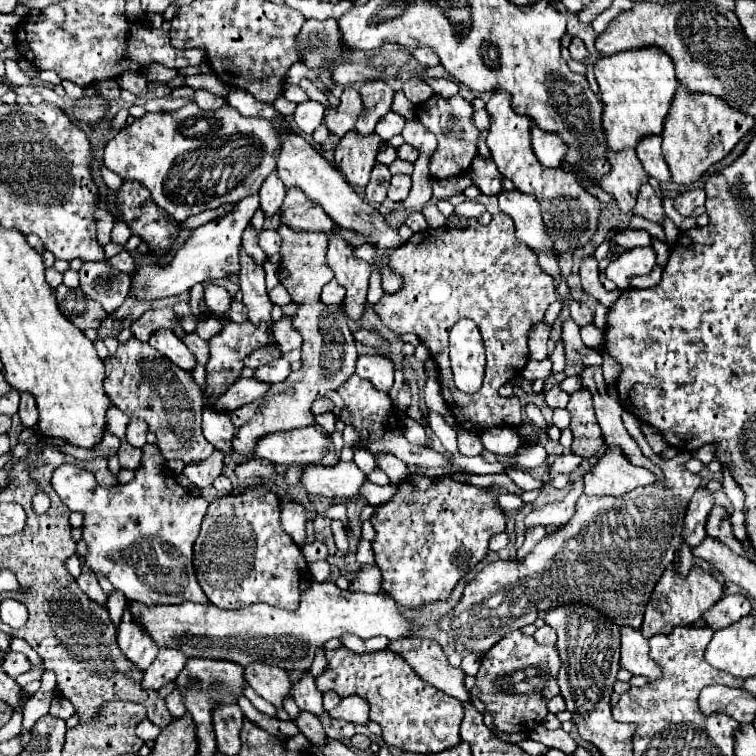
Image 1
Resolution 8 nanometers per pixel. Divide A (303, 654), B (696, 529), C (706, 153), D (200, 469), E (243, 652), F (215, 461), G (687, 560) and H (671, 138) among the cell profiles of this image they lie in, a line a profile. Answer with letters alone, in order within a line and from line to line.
A E
B
C H
D F
G

